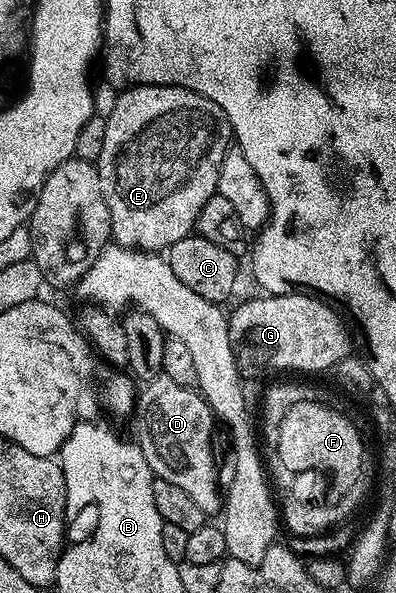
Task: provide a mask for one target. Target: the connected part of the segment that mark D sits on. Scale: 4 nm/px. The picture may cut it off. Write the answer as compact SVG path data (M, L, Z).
M156 376L141 385L134 401L133 420L133 439L155 477L180 486L207 514L221 513L224 496L218 484L218 465L210 441L216 431L216 417L203 396L193 387L180 386L172 378Z

